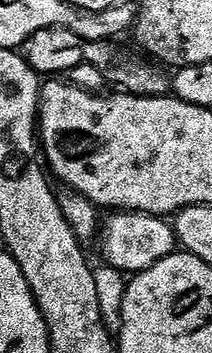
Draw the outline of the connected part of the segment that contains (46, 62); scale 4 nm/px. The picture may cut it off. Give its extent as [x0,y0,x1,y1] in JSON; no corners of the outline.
[22,27,173,98]

